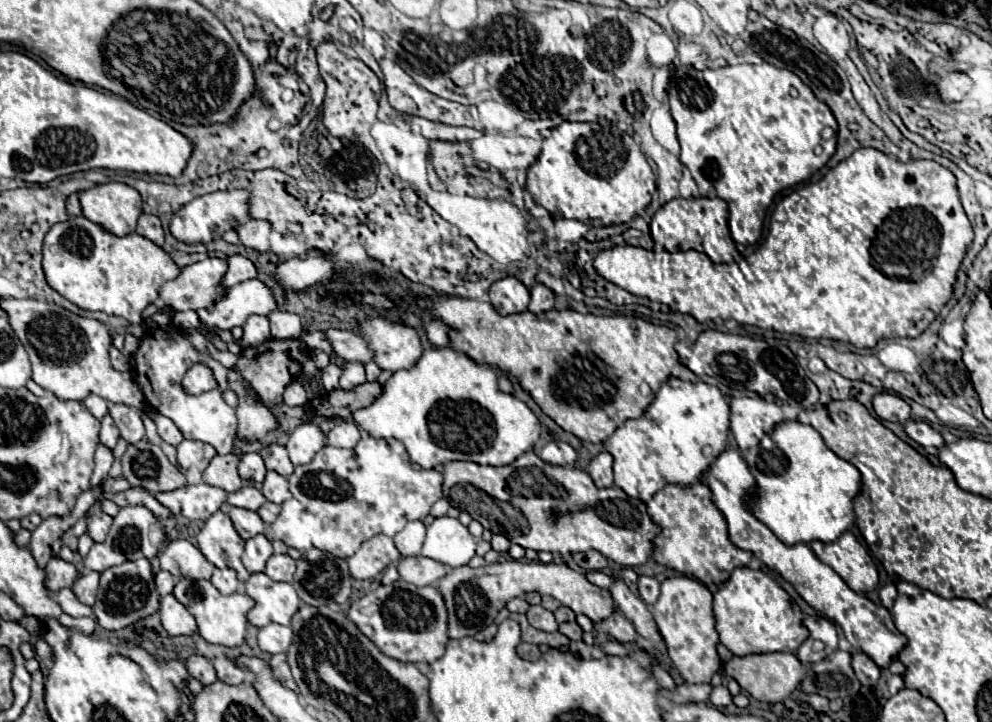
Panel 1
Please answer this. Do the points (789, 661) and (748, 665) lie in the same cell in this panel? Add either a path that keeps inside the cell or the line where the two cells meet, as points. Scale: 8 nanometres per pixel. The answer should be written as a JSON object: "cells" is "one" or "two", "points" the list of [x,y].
{"cells":"one","points":[[769,660]]}

